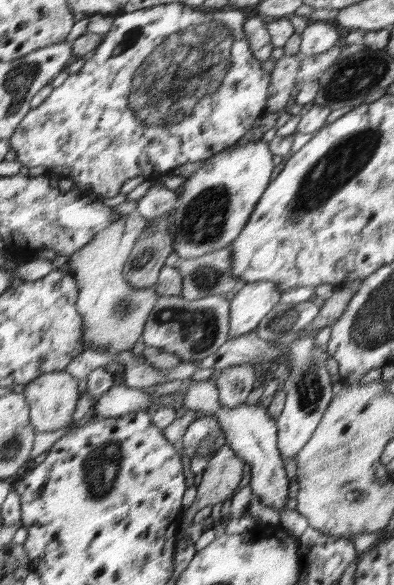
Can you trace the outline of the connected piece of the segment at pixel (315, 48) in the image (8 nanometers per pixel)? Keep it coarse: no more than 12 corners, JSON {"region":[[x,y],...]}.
{"region":[[332,21],[310,24],[296,56],[328,52],[343,32]]}

